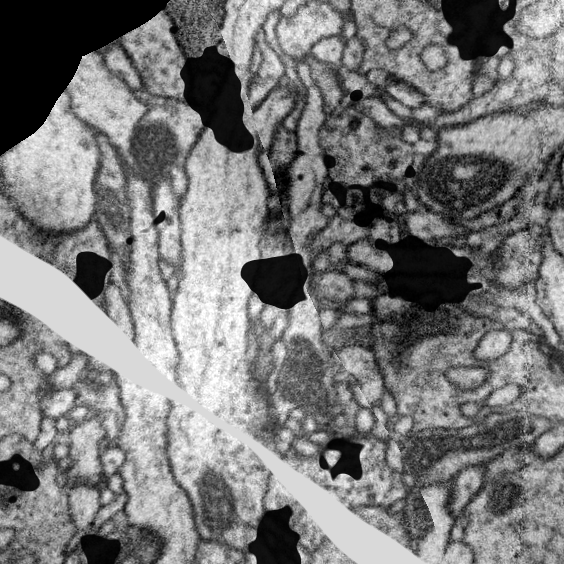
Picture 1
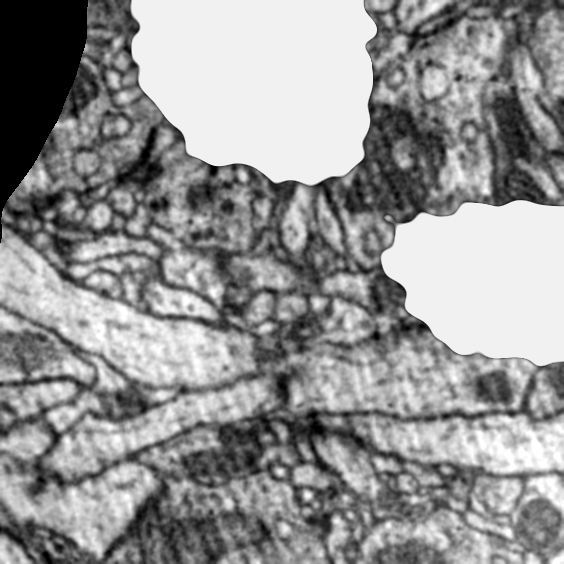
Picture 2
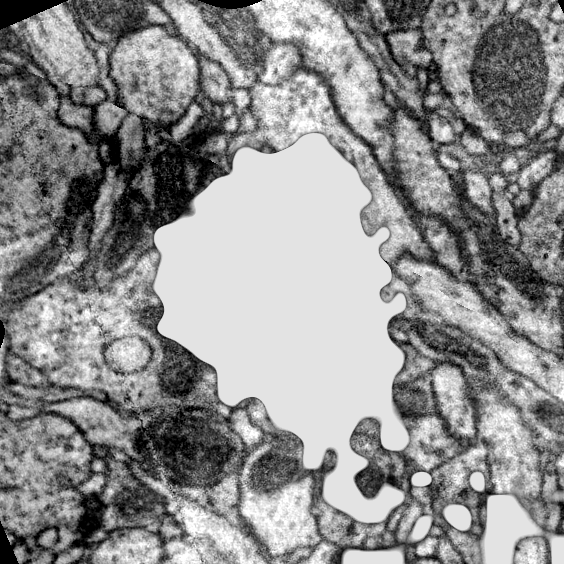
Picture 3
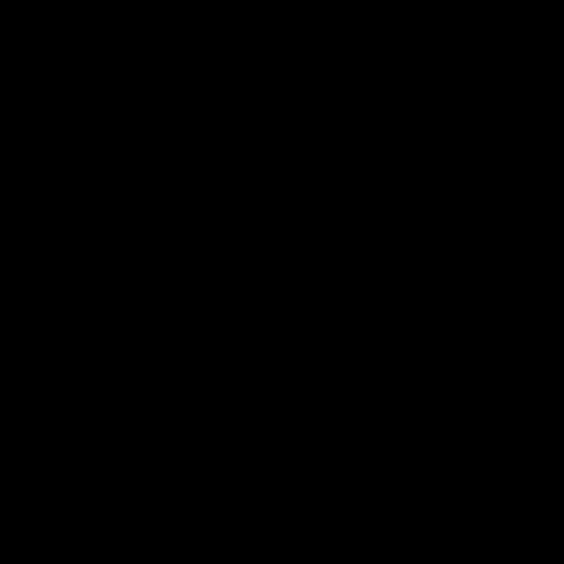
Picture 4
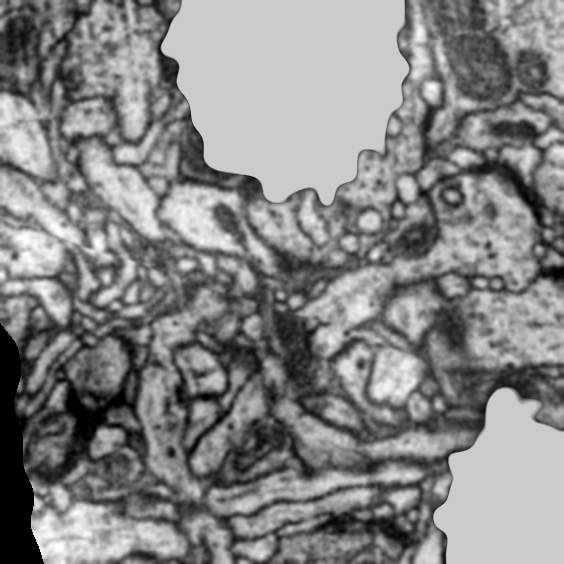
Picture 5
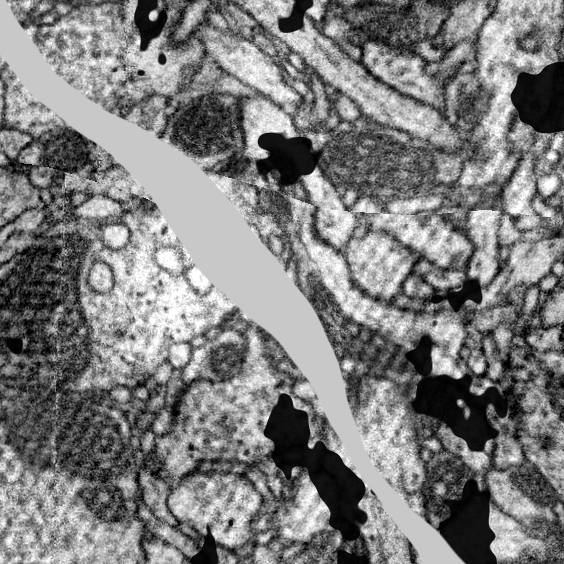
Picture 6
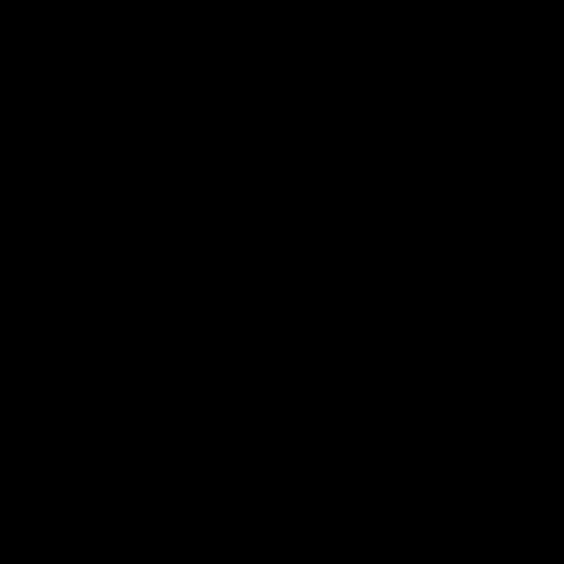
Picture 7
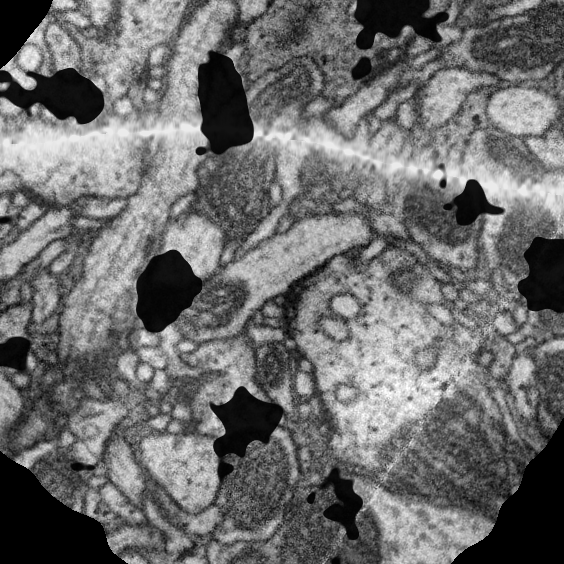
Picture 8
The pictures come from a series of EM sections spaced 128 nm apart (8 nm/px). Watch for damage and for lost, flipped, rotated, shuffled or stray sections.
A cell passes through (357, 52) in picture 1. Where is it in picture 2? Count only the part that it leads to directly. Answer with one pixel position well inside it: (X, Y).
(122, 198)

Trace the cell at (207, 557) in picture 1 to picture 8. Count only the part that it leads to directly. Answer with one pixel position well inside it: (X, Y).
(122, 471)

